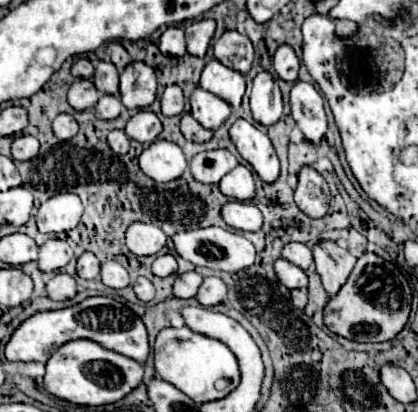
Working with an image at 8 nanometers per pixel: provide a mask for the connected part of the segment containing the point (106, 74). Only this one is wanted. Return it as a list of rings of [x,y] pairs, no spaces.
[[[100,61],[96,71],[94,71],[92,81],[94,81],[98,91],[110,93],[110,95],[118,95],[118,69],[114,67],[114,63]]]

